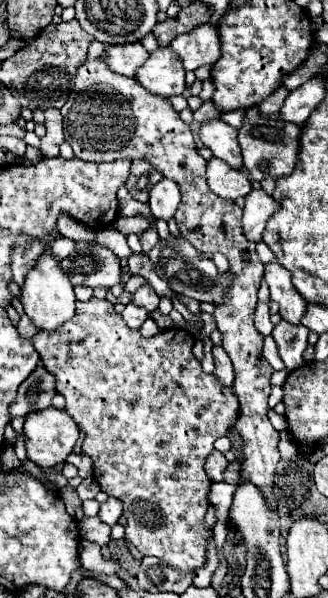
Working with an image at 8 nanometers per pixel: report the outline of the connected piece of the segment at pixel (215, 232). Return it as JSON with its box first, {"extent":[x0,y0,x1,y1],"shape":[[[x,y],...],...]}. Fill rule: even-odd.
{"extent":[61,58,279,510],"shape":[[[103,58],[93,60],[93,62],[85,62],[77,70],[75,90],[71,92],[69,100],[61,108],[61,116],[63,116],[65,140],[71,144],[77,158],[89,160],[89,162],[113,162],[119,158],[129,158],[129,160],[143,158],[143,160],[151,162],[151,166],[155,166],[155,170],[159,170],[165,178],[175,180],[181,188],[181,194],[183,194],[183,200],[175,212],[175,220],[177,220],[177,226],[181,230],[181,236],[185,240],[189,240],[199,252],[207,252],[207,254],[221,252],[227,256],[229,266],[231,266],[229,272],[231,272],[233,280],[231,280],[231,286],[227,288],[227,294],[223,296],[223,302],[215,304],[213,318],[217,314],[215,324],[217,324],[217,330],[221,332],[221,338],[223,338],[221,346],[229,354],[229,358],[233,362],[233,370],[235,370],[235,382],[231,386],[233,394],[239,398],[239,420],[235,422],[235,432],[243,440],[243,450],[239,456],[239,464],[241,464],[239,484],[251,482],[253,486],[257,486],[261,490],[261,494],[265,496],[267,506],[271,510],[277,510],[277,496],[273,492],[273,474],[275,474],[275,466],[279,460],[279,450],[277,450],[279,432],[271,426],[271,422],[267,418],[267,398],[269,398],[269,390],[271,390],[269,378],[273,374],[273,368],[269,366],[269,362],[261,354],[263,336],[253,326],[253,312],[257,306],[257,290],[261,286],[265,266],[255,252],[255,244],[247,242],[247,238],[241,230],[241,208],[233,200],[223,200],[209,190],[209,186],[205,182],[207,162],[197,154],[193,134],[191,134],[189,126],[173,110],[171,102],[167,98],[159,98],[159,96],[143,90],[143,86],[135,78],[127,78],[127,76],[111,72]]]}

